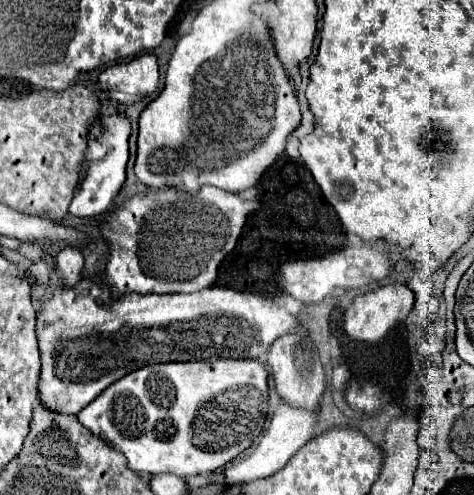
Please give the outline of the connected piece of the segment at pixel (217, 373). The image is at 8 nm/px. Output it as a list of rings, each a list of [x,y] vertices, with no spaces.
[[[215,358],[191,364],[151,364],[105,388],[97,400],[77,414],[77,420],[95,436],[101,436],[109,446],[123,452],[133,472],[197,476],[215,472],[253,444],[253,440],[261,434],[267,416],[267,400],[267,368],[257,360]]]

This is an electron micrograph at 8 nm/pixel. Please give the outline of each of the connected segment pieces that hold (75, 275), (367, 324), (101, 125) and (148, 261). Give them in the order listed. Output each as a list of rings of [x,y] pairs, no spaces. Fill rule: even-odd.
[[[63,248],[57,254],[57,268],[65,274],[65,286],[73,286],[77,284],[77,280],[81,280],[81,268],[83,268],[83,256],[77,248]]]
[[[387,284],[387,286],[381,286],[373,292],[367,292],[367,294],[361,294],[353,300],[353,304],[349,306],[349,310],[345,312],[345,318],[343,318],[343,326],[345,326],[345,332],[349,338],[353,340],[361,340],[361,342],[381,342],[393,326],[397,326],[399,322],[403,322],[407,318],[407,314],[411,312],[415,304],[415,294],[413,290],[409,290],[405,284]]]
[[[121,114],[101,116],[91,124],[91,132],[87,136],[87,152],[83,160],[81,182],[69,204],[71,216],[87,218],[87,216],[103,214],[111,208],[111,202],[117,198],[125,182],[125,166],[129,158],[129,146],[127,146],[129,134],[131,134],[131,122],[127,116],[121,116]]]
[[[203,186],[199,192],[189,194],[183,190],[147,190],[145,194],[131,196],[121,208],[113,210],[103,226],[101,236],[121,236],[119,246],[109,242],[105,280],[115,296],[137,292],[137,294],[171,294],[171,292],[197,292],[215,284],[217,268],[227,254],[233,252],[241,238],[247,218],[257,212],[261,204],[257,200],[243,200],[239,194]]]

